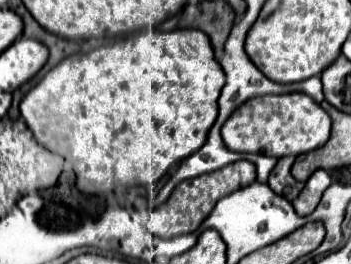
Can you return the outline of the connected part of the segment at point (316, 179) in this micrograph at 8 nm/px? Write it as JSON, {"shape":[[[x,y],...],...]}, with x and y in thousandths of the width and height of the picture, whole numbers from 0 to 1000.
{"shape":[[[903,640],[869,693],[863,723],[852,731],[852,746],[835,761],[835,784],[852,814],[880,814],[892,807],[892,792],[903,784],[920,723],[943,701],[943,670],[932,663],[932,648]]]}

